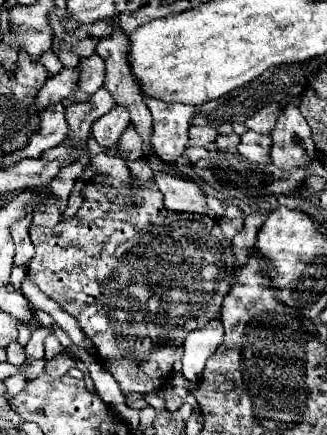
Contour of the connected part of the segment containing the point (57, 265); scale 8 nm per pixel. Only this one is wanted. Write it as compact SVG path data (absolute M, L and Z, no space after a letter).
M97 174L95 178L91 178L85 184L85 188L81 190L81 196L83 196L83 204L75 212L73 218L61 220L55 228L43 228L43 226L31 226L29 228L29 236L31 236L31 242L35 246L35 256L33 256L33 260L31 260L29 268L27 268L27 276L41 292L45 292L49 298L53 298L65 312L69 312L79 322L79 326L83 328L85 336L97 348L97 354L101 356L101 364L113 374L113 378L119 382L121 390L129 390L129 392L153 392L153 390L159 390L171 378L173 362L181 360L181 356L183 356L185 336L191 330L203 328L213 314L221 312L221 302L229 294L231 280L233 280L231 264L233 264L235 258L233 258L233 252L231 252L231 242L227 242L225 236L219 232L217 220L213 220L209 216L177 214L177 212L165 210L163 196L159 194L159 190L155 186L149 186L149 188L137 186L133 176L129 178L129 182L115 184L115 180L109 174Z

